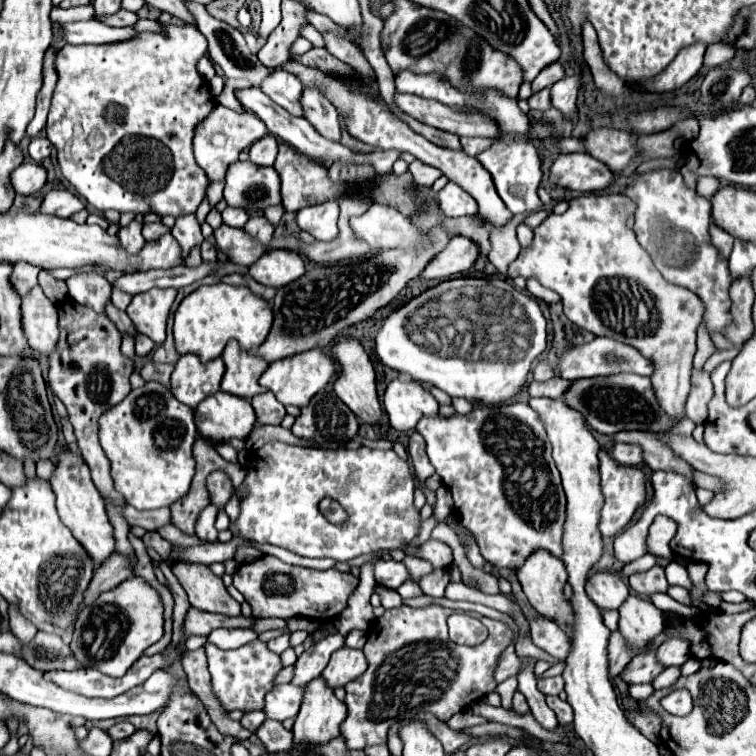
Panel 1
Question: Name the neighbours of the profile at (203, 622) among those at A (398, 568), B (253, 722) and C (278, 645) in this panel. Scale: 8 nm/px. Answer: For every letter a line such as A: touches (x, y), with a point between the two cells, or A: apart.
A: apart
B: apart
C: apart

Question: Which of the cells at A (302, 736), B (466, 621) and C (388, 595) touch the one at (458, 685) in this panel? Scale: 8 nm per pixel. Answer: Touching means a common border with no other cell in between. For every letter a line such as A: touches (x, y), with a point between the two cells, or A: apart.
A: touches (344, 719)
B: touches (466, 644)
C: touches (394, 607)

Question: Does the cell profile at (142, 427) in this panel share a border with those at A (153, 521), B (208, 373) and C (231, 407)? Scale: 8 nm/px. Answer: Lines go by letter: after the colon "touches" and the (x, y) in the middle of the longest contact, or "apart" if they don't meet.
A: touches (148, 509)
B: touches (181, 401)
C: touches (195, 423)

